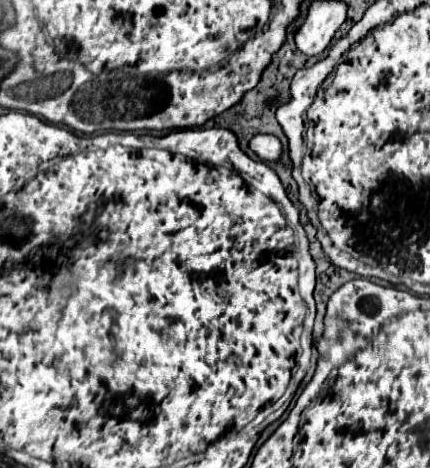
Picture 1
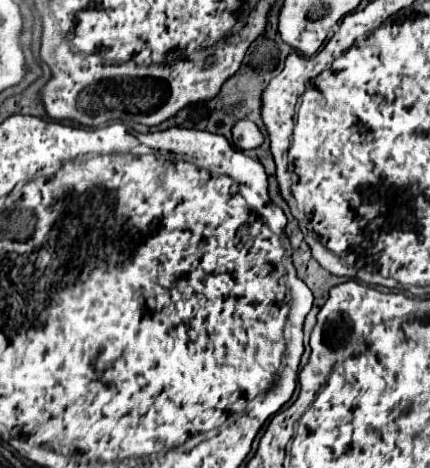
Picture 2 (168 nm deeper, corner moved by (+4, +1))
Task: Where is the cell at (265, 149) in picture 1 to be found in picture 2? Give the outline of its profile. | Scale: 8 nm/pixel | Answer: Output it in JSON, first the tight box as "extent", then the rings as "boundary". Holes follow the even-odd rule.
{"extent":[233,119,265,151],"boundary":[[[249,119],[237,121],[237,125],[233,127],[233,143],[237,149],[241,151],[251,151],[261,147],[265,141],[263,133],[259,131],[259,127],[255,123],[251,123]]]}

